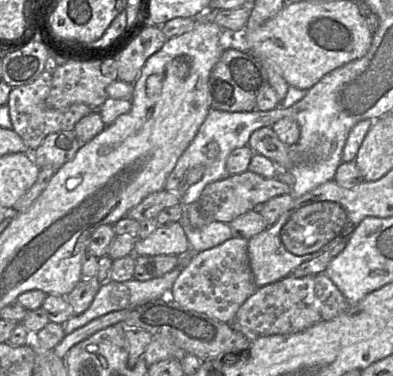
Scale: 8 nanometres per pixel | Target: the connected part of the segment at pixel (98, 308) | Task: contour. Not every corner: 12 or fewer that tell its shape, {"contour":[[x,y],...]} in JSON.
{"contour":[[194,254],[152,280],[102,282],[90,306],[61,324],[64,334],[111,312],[168,296]]}

